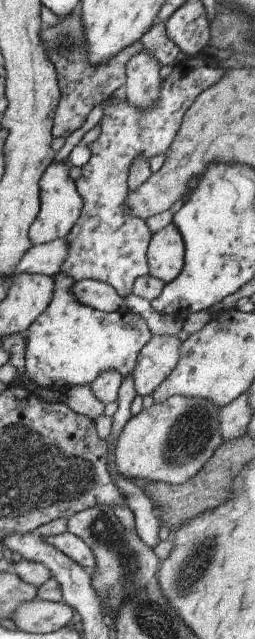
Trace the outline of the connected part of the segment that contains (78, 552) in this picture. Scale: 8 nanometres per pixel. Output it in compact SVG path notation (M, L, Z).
M65 531L62 534L39 536L42 542L45 542L53 549L57 549L59 553L63 553L65 557L73 559L77 565L92 571L94 568L94 557L92 551L83 543L76 535Z

